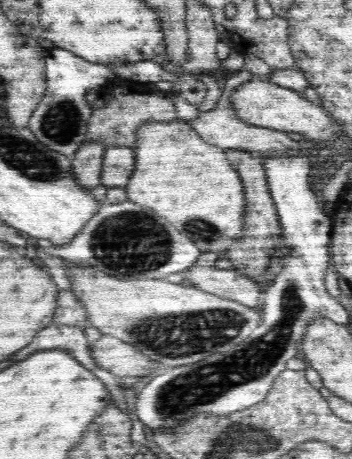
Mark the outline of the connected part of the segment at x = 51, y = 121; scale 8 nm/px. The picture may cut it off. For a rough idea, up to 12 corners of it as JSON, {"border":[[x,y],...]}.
{"border":[[58,47],[28,127],[72,162],[87,141],[84,97],[116,75]]}

